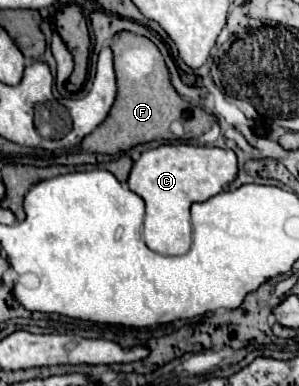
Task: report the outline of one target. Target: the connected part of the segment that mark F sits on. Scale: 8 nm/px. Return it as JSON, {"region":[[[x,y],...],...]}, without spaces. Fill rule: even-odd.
{"region":[[[119,32],[111,42],[111,50],[115,56],[117,98],[105,122],[81,140],[81,150],[117,154],[151,140],[173,140],[175,134],[171,132],[171,124],[175,120],[183,122],[187,138],[197,138],[211,128],[215,116],[207,114],[201,108],[193,108],[187,100],[183,100],[177,94],[177,90],[171,86],[169,70],[163,62],[163,56],[149,38],[131,32]],[[185,110],[193,110],[191,120],[183,120]]]}

